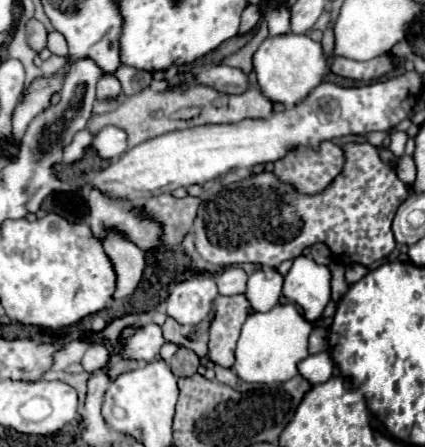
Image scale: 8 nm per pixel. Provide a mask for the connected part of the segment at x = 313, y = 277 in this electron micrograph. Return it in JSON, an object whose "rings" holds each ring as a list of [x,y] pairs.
{"rings":[[[299,255],[285,275],[283,297],[299,305],[307,321],[321,317],[331,299],[331,273],[325,265],[317,265],[311,257]]]}

